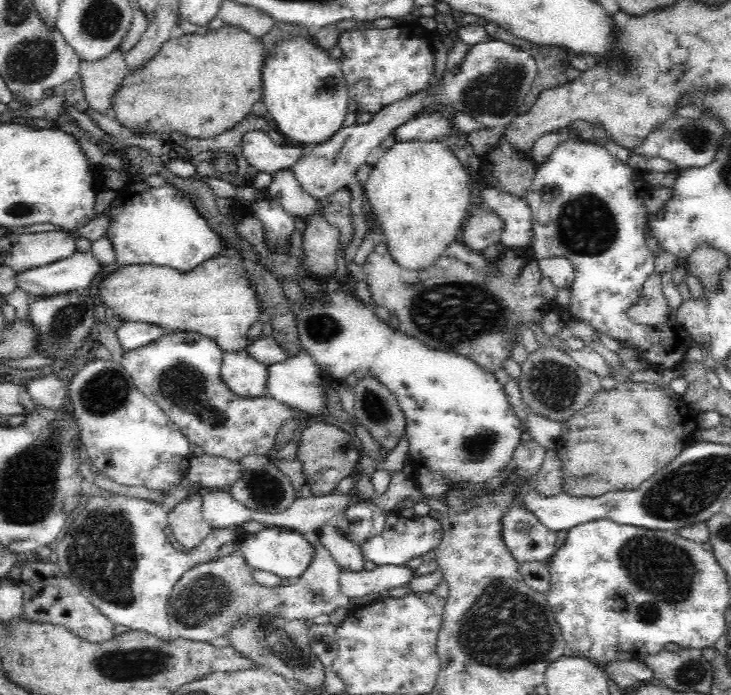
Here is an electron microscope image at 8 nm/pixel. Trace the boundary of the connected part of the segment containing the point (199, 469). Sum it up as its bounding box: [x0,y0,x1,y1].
[186,456,241,492]

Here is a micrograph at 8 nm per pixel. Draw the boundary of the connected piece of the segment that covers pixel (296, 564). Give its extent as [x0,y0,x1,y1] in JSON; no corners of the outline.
[239,527,314,580]

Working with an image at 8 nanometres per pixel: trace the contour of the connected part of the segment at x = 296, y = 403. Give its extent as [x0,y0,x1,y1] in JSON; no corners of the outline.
[266,348,328,415]

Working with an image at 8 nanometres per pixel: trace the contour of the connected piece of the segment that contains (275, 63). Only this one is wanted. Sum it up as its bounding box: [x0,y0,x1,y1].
[260,33,351,147]

